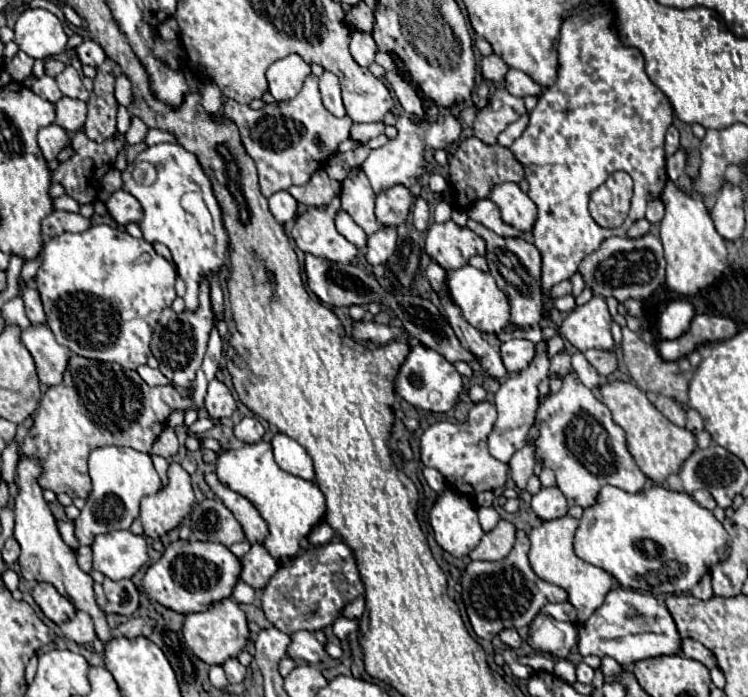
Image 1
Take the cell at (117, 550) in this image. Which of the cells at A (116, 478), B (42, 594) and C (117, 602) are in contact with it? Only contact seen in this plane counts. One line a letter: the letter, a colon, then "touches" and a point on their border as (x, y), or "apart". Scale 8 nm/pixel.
A: touches (108, 532)
B: apart
C: touches (118, 580)

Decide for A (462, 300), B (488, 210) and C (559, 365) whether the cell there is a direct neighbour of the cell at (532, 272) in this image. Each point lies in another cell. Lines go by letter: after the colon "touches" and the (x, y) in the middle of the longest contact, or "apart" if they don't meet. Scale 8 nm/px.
A: touches (504, 294)
B: touches (493, 230)
C: apart

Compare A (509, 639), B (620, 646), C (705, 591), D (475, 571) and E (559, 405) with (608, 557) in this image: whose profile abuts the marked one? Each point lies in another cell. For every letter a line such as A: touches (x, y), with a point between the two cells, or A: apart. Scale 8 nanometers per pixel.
A: apart
B: touches (638, 590)
C: touches (699, 580)
D: apart
E: touches (614, 486)

